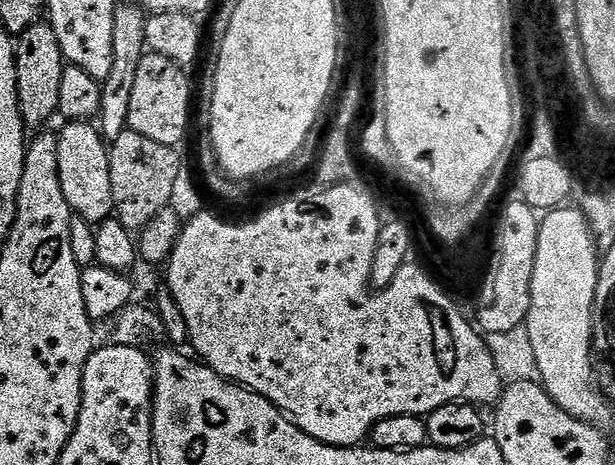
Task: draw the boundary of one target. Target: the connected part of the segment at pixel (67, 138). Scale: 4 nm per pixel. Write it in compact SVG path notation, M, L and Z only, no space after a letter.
M68 122L58 132L58 178L62 182L62 194L70 206L73 217L80 217L93 226L101 224L114 212L114 186L110 186L109 145L99 127L92 122Z

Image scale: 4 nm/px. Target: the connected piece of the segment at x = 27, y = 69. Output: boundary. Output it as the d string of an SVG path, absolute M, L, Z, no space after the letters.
M47 22L32 24L18 37L15 45L20 113L29 129L40 130L60 110L58 94L62 90L62 74L66 67L62 46L58 46L58 34L54 34L52 25Z

